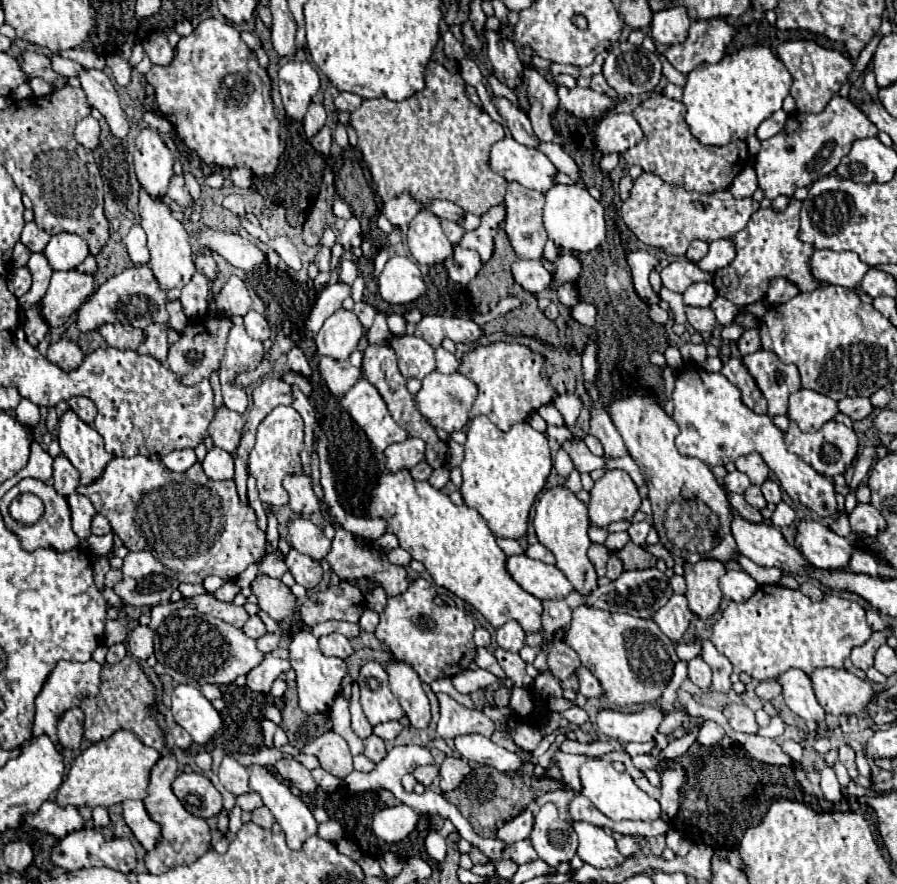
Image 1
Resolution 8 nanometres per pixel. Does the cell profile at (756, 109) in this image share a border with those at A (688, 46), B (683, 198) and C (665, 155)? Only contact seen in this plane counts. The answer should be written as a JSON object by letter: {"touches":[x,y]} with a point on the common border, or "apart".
{"A":{"touches":[703,63]},"B":"apart","C":{"touches":[698,139]}}

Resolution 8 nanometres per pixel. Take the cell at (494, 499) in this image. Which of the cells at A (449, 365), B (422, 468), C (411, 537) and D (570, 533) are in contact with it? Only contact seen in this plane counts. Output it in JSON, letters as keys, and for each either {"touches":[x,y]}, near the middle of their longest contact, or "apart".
{"A":"apart","B":"apart","C":{"touches":[482,517]},"D":{"touches":[535,502]}}

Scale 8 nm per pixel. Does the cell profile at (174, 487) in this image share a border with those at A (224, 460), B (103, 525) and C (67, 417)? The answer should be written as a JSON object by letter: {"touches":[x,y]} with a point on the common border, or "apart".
{"A":{"touches":[210,477]},"B":{"touches":[106,519]},"C":{"touches":[99,475]}}

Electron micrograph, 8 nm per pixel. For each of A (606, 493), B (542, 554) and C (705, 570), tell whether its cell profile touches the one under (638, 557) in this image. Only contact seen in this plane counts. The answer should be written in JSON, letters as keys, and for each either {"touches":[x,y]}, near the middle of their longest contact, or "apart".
{"A":"apart","B":"apart","C":"apart"}

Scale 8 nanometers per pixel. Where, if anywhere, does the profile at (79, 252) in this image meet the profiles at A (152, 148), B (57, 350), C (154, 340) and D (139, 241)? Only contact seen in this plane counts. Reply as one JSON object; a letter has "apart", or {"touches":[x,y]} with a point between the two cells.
{"A":"apart","B":"apart","C":"apart","D":"apart"}

